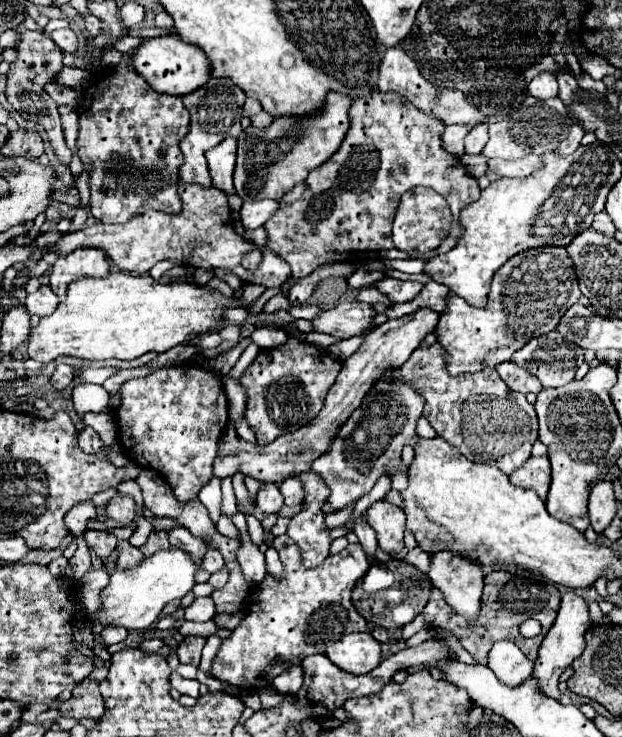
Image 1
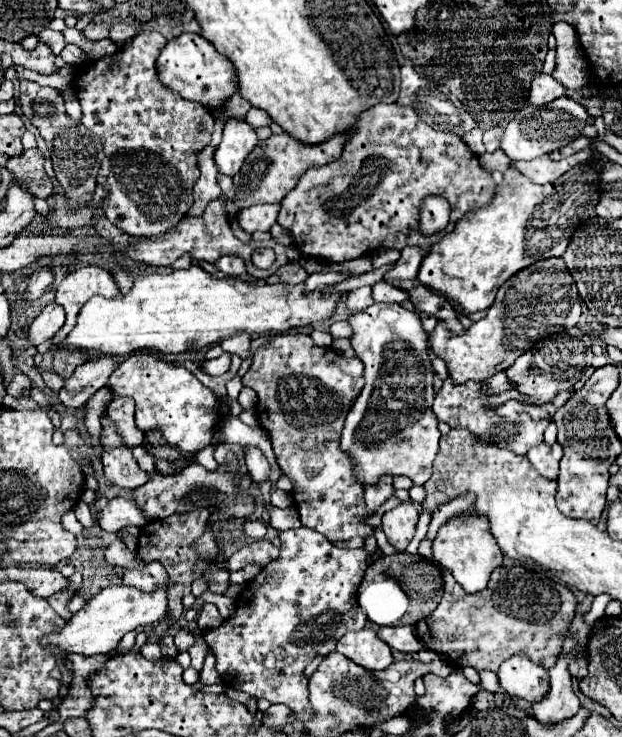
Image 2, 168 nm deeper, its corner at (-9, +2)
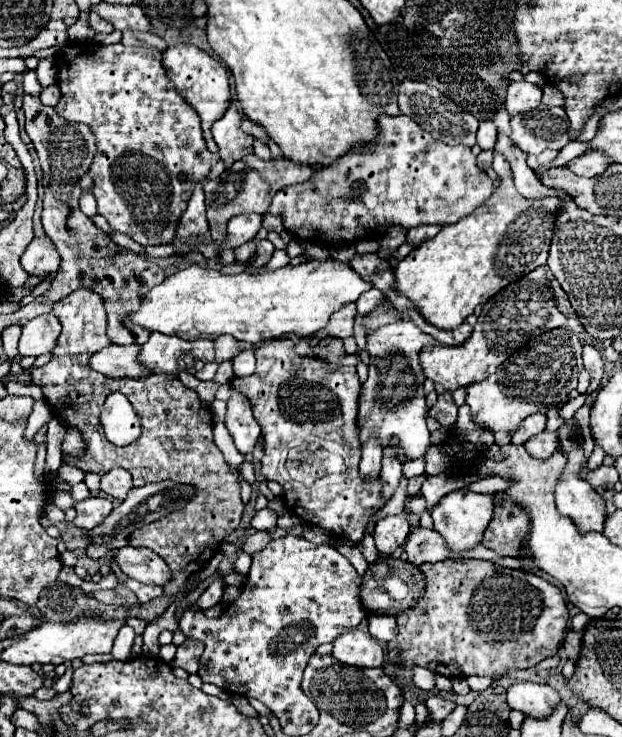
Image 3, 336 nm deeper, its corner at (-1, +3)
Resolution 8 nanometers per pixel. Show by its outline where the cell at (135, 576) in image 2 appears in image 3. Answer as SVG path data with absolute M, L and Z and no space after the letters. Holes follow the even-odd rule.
M127 578L125 580L125 586L131 588L137 594L139 602L143 602L143 604L149 602L149 600L153 600L153 598L159 598L163 594L163 588L161 586L147 586L147 584L141 584L141 582L133 580L133 578Z

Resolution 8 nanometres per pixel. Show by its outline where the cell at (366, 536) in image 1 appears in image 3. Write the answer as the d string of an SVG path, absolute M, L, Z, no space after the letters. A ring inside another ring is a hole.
M367 440L363 444L363 456L361 456L361 476L365 480L377 478L381 472L381 448L379 440Z

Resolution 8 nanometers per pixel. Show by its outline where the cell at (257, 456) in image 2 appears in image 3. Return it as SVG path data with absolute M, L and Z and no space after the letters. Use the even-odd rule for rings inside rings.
M231 388L231 396L227 400L225 426L231 432L237 450L243 456L251 454L257 438L261 436L261 428L259 428L259 424L253 418L251 402L241 392L235 392L235 388Z

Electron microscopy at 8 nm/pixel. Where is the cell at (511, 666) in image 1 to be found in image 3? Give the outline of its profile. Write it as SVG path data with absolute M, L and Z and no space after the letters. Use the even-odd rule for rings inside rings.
M517 682L507 690L507 704L511 710L519 710L525 716L543 718L555 710L555 704L561 704L563 698L557 690L547 684L535 682Z

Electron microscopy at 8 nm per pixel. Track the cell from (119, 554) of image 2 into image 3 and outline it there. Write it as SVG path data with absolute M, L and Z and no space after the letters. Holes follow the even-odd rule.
M119 548L115 554L117 566L129 576L143 584L165 586L171 580L169 566L149 548Z

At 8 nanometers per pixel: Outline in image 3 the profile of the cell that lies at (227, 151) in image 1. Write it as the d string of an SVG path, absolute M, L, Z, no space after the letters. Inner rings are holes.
M229 106L227 112L213 124L213 138L219 146L221 160L231 166L247 154L253 154L253 136L241 130L241 114L235 106Z

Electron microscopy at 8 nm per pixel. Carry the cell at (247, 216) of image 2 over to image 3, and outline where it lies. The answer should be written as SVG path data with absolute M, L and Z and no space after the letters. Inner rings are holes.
M241 214L233 216L227 224L227 236L223 240L223 248L239 248L241 244L255 238L261 228L261 214Z

